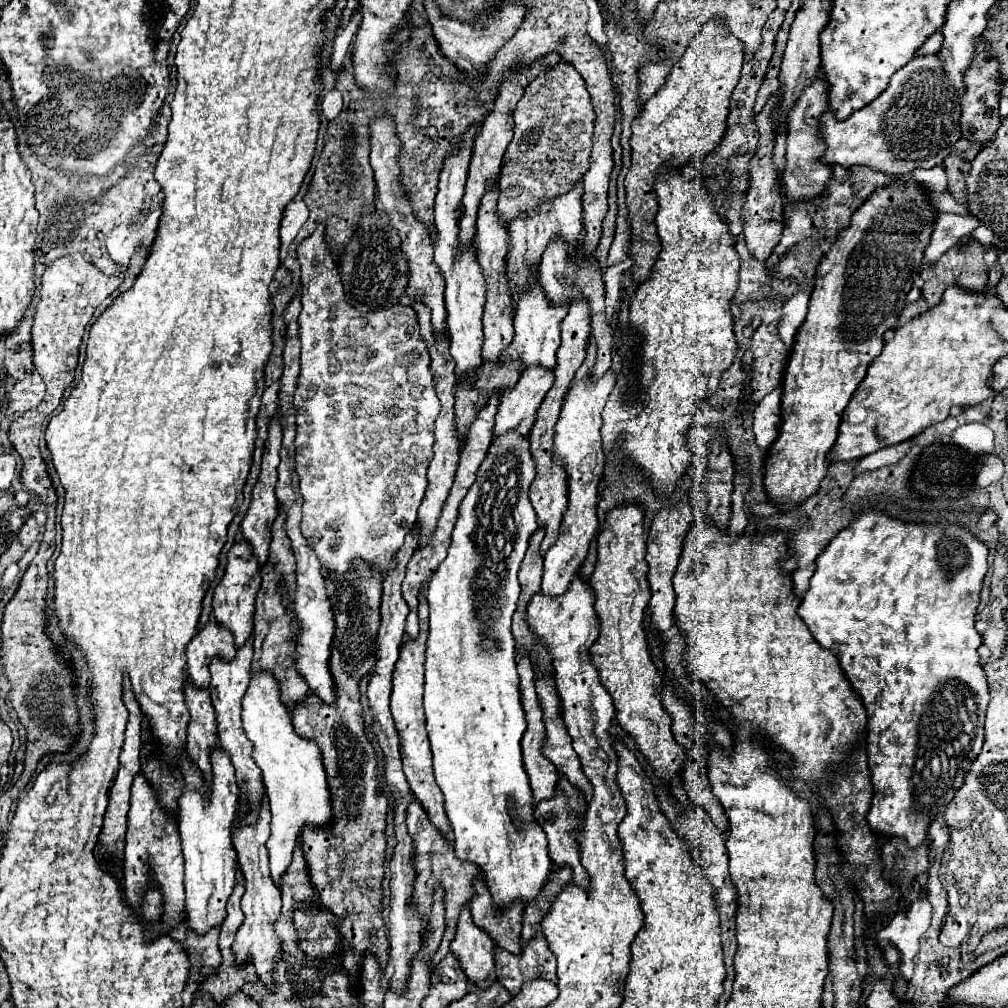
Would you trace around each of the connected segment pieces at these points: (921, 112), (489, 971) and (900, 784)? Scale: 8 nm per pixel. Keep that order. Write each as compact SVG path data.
M922 55L914 57L906 67L896 71L896 75L890 79L888 89L874 99L870 105L864 109L856 111L848 119L840 121L834 117L834 111L826 111L820 119L820 129L822 137L826 141L826 153L822 157L824 163L828 165L842 165L842 167L852 167L852 165L866 165L876 171L888 173L888 175L902 175L910 173L918 167L922 169L932 169L934 165L942 163L954 143L962 137L960 131L960 99L956 93L956 87L946 79L942 71L942 59L938 55Z
M464 907L450 953L458 959L464 975L468 975L468 979L476 987L486 987L486 983L496 981L494 949L494 941L480 927L474 925L470 909Z
M862 509L858 515L852 517L850 525L842 529L828 545L826 549L818 555L816 559L816 571L810 579L810 587L798 607L800 619L806 623L808 631L814 635L814 639L830 649L838 659L840 665L852 683L854 691L862 697L862 703L868 713L868 737L866 737L866 749L868 749L868 769L870 769L870 779L874 785L874 799L872 807L866 815L868 825L872 831L884 833L888 837L904 837L908 841L908 847L918 847L926 839L926 831L930 821L940 813L944 805L954 797L956 789L962 785L972 761L982 749L984 741L984 715L986 707L990 701L988 693L988 681L986 673L982 671L980 657L978 657L978 647L982 645L982 635L974 629L976 623L976 607L980 603L980 591L982 591L982 581L988 569L988 547L984 541L976 539L966 527L960 525L948 525L948 523L906 523L888 517L882 511L876 509Z

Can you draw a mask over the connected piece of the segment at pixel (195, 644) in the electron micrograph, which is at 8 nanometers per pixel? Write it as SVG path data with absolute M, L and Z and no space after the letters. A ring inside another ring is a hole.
M214 619L206 623L204 629L200 629L194 639L186 647L186 657L188 657L188 677L196 687L208 687L210 685L210 673L208 665L212 657L224 657L232 659L236 655L234 647L234 637L226 627L218 627Z

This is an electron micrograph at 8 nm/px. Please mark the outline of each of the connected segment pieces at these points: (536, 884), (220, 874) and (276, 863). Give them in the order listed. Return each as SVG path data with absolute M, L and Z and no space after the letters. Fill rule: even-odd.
M510 431L510 435L502 435L502 439L492 441L486 459L478 467L474 485L460 503L452 531L452 545L446 559L430 579L426 595L430 603L430 633L424 661L424 711L428 721L426 731L434 753L434 777L444 793L446 815L454 835L454 855L460 861L470 861L480 867L494 907L500 911L516 901L534 901L550 875L546 833L534 819L528 775L522 767L520 739L526 731L526 719L520 703L520 679L514 663L516 641L510 631L512 613L520 595L516 577L518 567L528 549L530 535L538 529L538 519L528 499L534 475L536 467L530 455L528 437L518 435L518 431ZM508 799L516 801L514 811L520 817L520 829L514 829L508 813Z
M216 747L210 753L210 757L212 757L210 793L202 795L200 791L192 789L182 791L178 799L178 827L186 859L184 885L186 885L188 925L198 935L208 933L226 919L226 901L232 895L238 881L238 855L232 847L230 833L240 791L234 779L234 767L230 763L230 755L226 755L222 747Z
M270 671L252 673L250 685L242 699L244 731L254 743L254 761L262 771L262 781L272 809L272 835L266 843L270 851L270 875L274 885L282 887L282 875L292 863L292 853L302 837L304 827L324 829L332 821L332 797L322 765L318 743L294 731L290 711L280 703L280 683Z

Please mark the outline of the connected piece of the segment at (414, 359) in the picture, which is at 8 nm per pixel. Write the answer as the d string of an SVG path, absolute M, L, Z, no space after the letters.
M320 223L316 227L316 231L298 245L298 261L302 265L302 313L298 317L300 341L302 341L302 369L300 369L298 387L296 387L296 393L294 393L296 429L298 429L294 443L296 443L296 471L300 475L300 491L304 495L302 533L306 535L310 545L314 547L322 567L330 569L330 573L334 573L338 577L340 597L336 599L336 607L340 611L346 611L348 601L354 597L354 591L352 591L350 583L342 581L342 575L354 573L354 569L352 569L354 557L360 557L366 563L374 565L374 569L378 569L380 573L386 573L388 569L394 569L394 563L396 563L394 553L402 547L406 533L410 531L410 527L414 525L414 521L418 517L418 505L424 499L426 483L428 483L426 469L428 469L430 459L432 459L434 421L438 417L440 403L438 403L438 397L436 397L436 391L434 391L434 381L432 381L432 375L430 375L430 355L426 351L426 341L422 339L422 335L418 331L418 321L416 321L414 309L406 307L406 305L394 305L388 311L360 313L352 305L348 305L346 299L344 299L344 291L342 291L338 267L336 267L336 257L334 257L332 249L328 247L328 243L324 241L324 231L326 231L326 225Z

